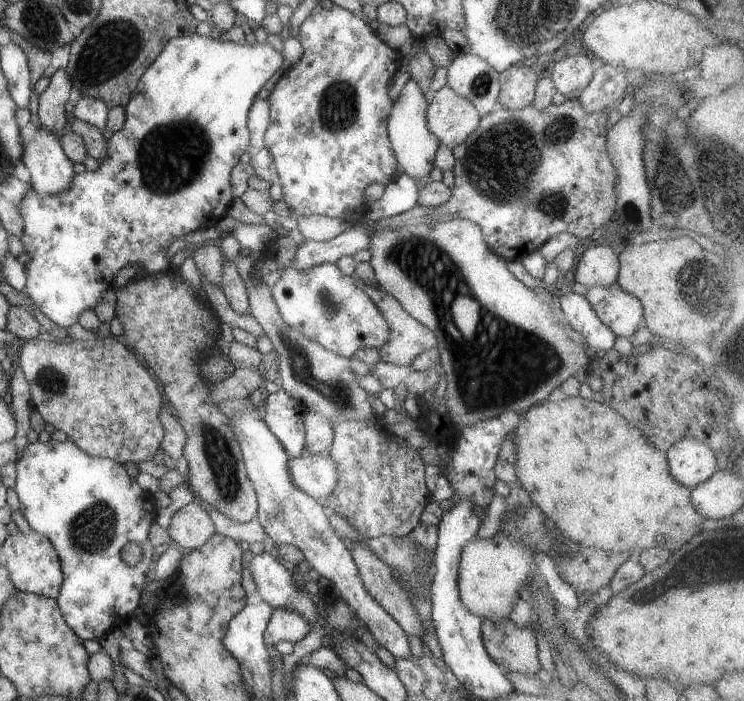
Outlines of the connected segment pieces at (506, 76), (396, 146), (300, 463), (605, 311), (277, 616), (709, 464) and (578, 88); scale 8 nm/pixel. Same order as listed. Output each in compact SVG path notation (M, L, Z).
M510 66L499 76L501 89L498 107L510 110L523 109L535 99L536 85L539 81L538 73L530 67Z
M407 82L401 90L399 98L393 103L393 110L387 120L387 131L395 158L404 173L412 179L419 180L418 186L428 182L428 173L434 168L433 160L439 147L439 140L427 125L428 101L416 82Z
M304 452L299 457L290 457L287 465L295 485L316 500L328 496L338 480L335 461L328 454Z
M616 286L589 287L586 292L586 298L594 307L600 320L608 328L611 328L616 336L625 336L627 339L630 339L640 328L638 323L643 319L642 303L635 296L624 292L622 288Z
M273 609L266 630L264 642L268 646L275 646L280 640L287 640L294 645L301 641L312 628L308 621L296 612L286 609Z
M690 437L676 441L666 453L670 476L691 489L708 480L723 465L709 446Z
M570 53L555 64L551 79L557 92L564 94L566 99L578 98L588 86L597 64L588 54Z

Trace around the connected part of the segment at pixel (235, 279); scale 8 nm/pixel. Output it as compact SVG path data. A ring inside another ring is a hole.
M226 256L224 258L219 288L237 313L248 313L249 296L243 278L240 278L240 273L237 271L237 264Z

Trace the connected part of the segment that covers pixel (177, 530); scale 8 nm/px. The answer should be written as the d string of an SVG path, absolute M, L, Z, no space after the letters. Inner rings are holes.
M197 499L184 505L172 515L167 531L172 542L188 550L203 547L208 539L217 532L206 505Z

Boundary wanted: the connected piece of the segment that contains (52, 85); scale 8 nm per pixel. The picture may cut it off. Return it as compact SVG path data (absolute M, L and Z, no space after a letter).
M59 68L51 76L47 88L39 92L39 117L47 131L56 134L71 118L64 106L70 98L72 87L68 71Z

